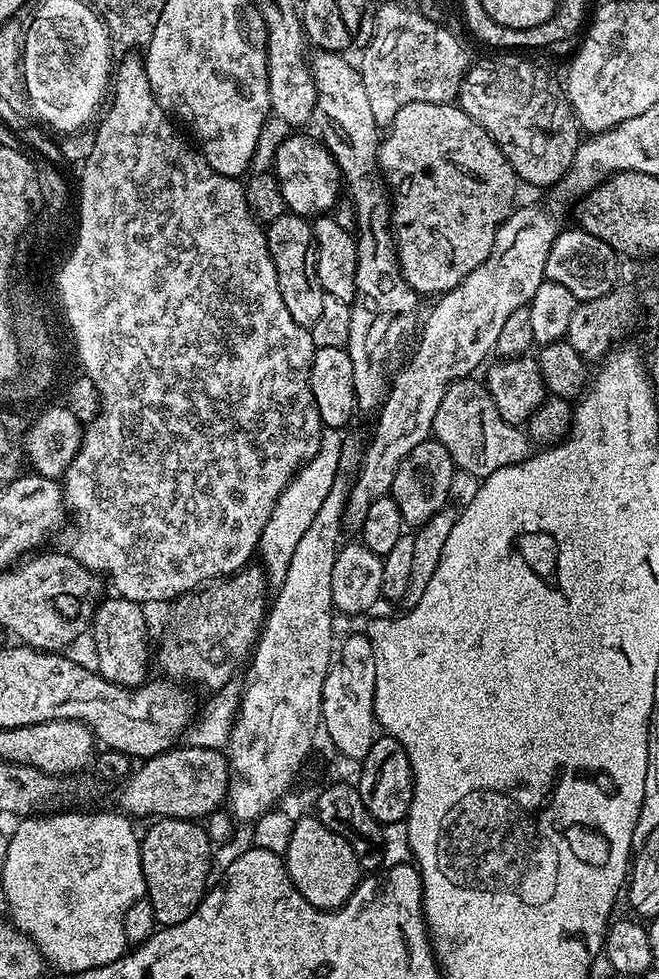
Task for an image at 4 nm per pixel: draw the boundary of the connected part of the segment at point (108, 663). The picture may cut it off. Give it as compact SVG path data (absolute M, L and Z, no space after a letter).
M112 594L101 600L100 605L96 608L96 612L92 615L90 636L96 639L97 665L95 664L95 667L100 670L112 668L112 672L110 671L111 679L121 684L123 688L139 688L150 676L147 668L148 656L150 660L150 648L148 652L148 620L144 617L144 612L145 609L141 605L135 604L133 600L128 600L119 594Z

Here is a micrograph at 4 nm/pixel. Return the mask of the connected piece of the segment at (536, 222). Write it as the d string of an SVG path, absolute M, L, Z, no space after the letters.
M517 207L510 213L508 219L500 225L499 230L496 232L496 241L490 250L490 254L486 258L486 262L479 264L474 270L470 270L470 274L466 274L466 278L462 278L462 282L458 282L458 286L454 286L449 292L443 293L435 301L436 305L432 308L432 313L428 317L423 317L422 327L419 329L418 337L420 341L416 344L416 349L412 352L412 357L408 360L408 365L404 369L395 373L394 379L391 381L390 387L387 389L382 403L379 405L378 414L380 417L376 420L376 429L372 432L372 441L369 442L368 448L363 449L360 457L359 471L352 480L352 490L348 494L348 505L344 508L344 528L347 531L352 531L353 534L359 533L361 526L364 525L366 518L366 510L370 510L370 506L378 498L389 495L392 490L392 483L394 482L394 474L398 474L398 466L402 462L402 458L406 458L406 454L410 454L410 450L414 450L414 446L418 446L418 442L429 439L432 436L432 423L434 422L434 414L438 414L438 406L442 403L442 394L446 394L446 390L456 380L467 380L473 375L472 372L484 359L489 355L490 357L496 351L496 343L498 342L498 333L502 331L502 326L510 318L510 314L514 314L514 310L519 308L527 308L528 304L534 298L534 290L538 290L538 286L542 286L546 274L546 258L549 257L551 244L554 242L558 233L558 225L556 220L548 212L543 212L540 208L520 208Z

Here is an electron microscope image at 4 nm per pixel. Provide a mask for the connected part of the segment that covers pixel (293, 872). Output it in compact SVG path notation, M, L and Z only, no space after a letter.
M307 814L295 821L283 862L298 894L302 894L302 898L306 898L306 902L310 902L315 908L331 910L341 908L360 884L362 871L360 872L360 860L355 851L357 849L351 840L322 826L315 815Z

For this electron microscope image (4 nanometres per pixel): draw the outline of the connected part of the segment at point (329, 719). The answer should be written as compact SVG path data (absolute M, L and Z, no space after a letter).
M365 633L354 634L341 648L339 645L336 660L330 680L323 684L322 726L341 755L363 761L378 735L375 710L377 662L373 644Z

